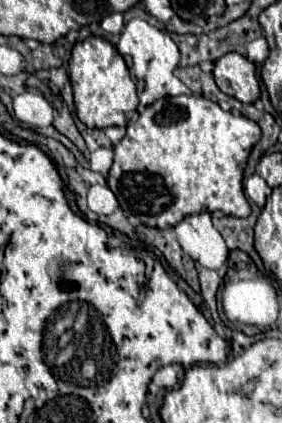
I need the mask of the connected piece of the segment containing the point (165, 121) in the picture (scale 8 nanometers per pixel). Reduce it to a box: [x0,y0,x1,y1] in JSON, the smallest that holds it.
[106,95,260,227]

